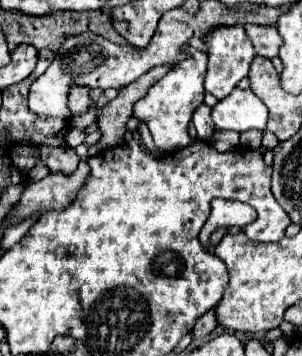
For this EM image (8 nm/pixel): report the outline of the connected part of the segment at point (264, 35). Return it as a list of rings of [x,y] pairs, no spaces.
[[[246,24],[246,34],[254,42],[256,54],[264,56],[264,58],[276,58],[280,46],[284,44],[284,40],[278,34],[276,26],[252,26],[252,24]]]

